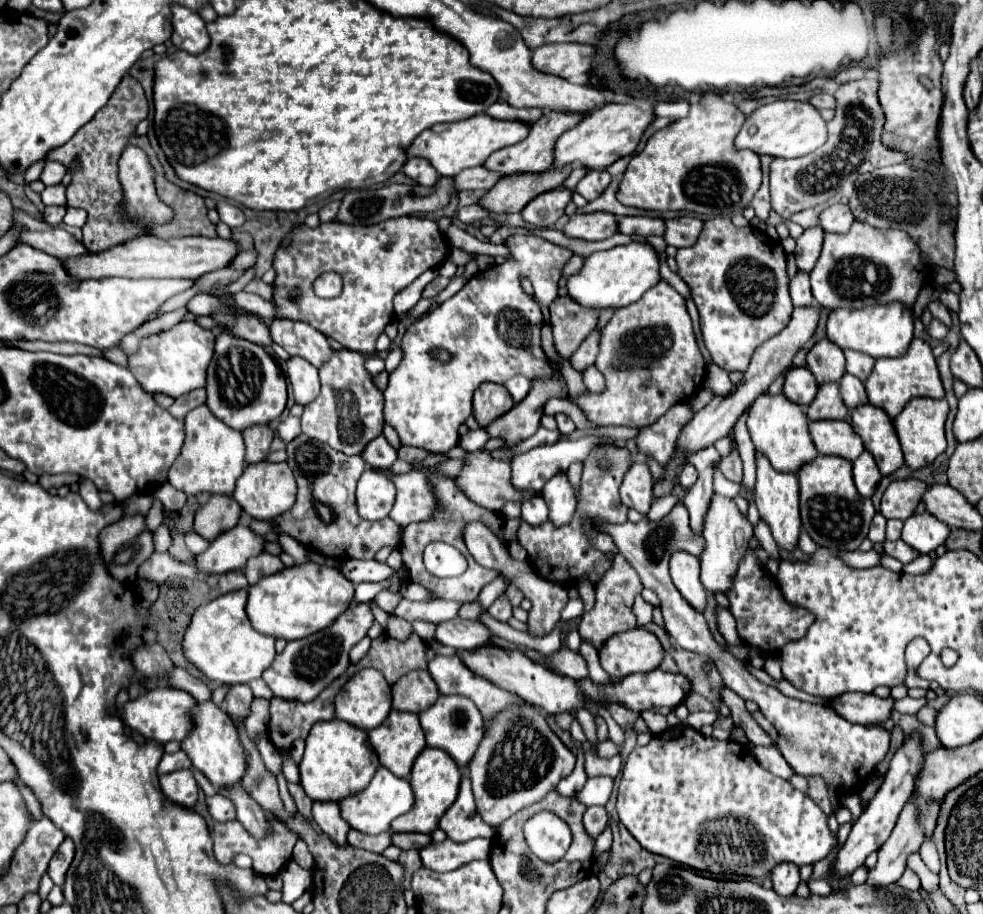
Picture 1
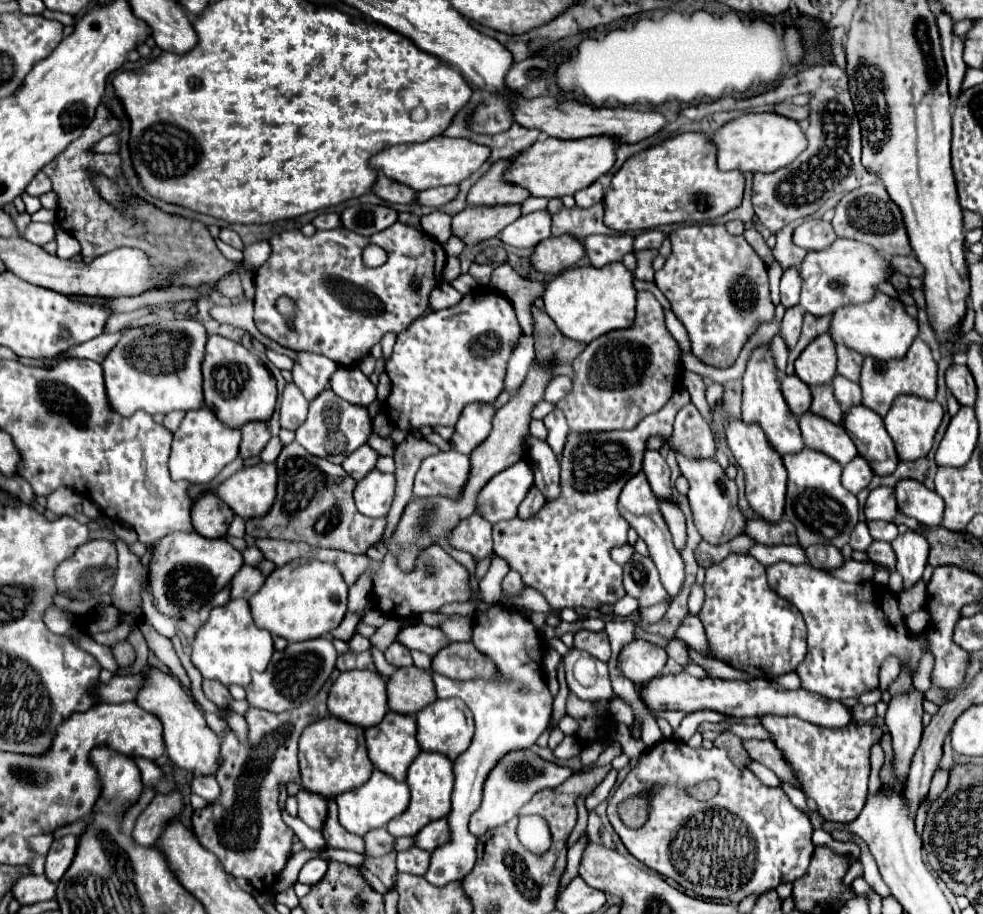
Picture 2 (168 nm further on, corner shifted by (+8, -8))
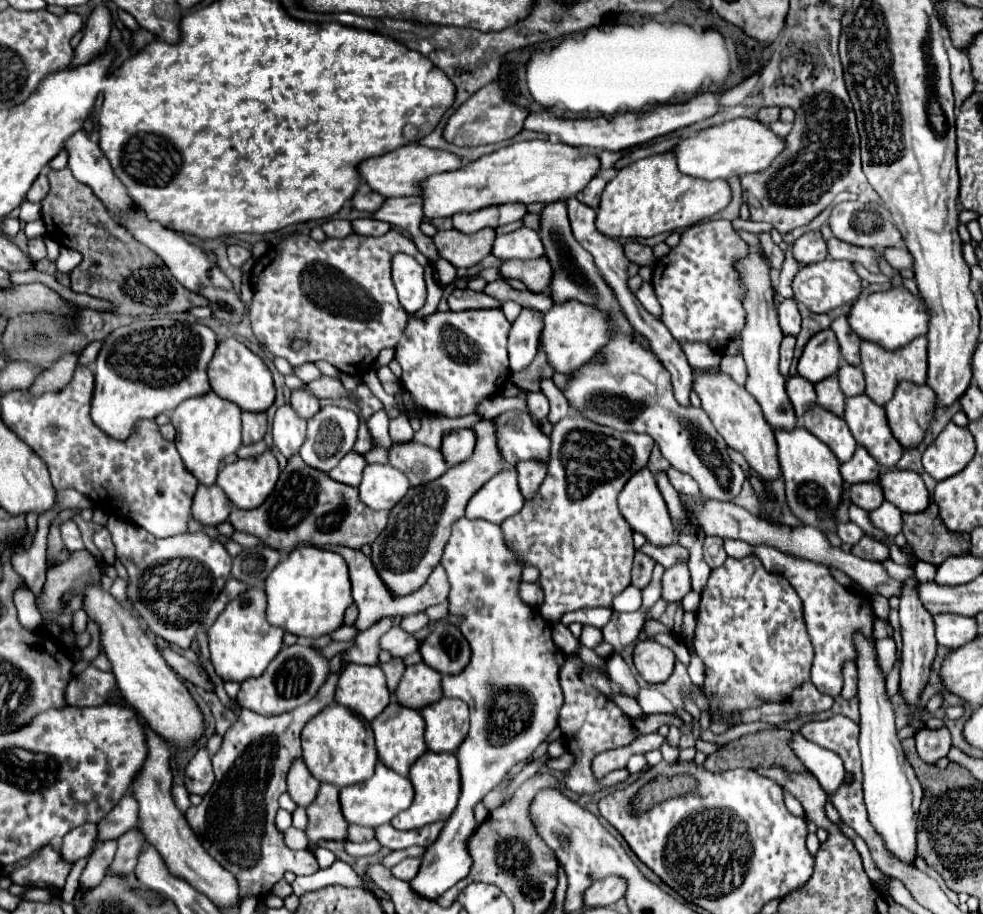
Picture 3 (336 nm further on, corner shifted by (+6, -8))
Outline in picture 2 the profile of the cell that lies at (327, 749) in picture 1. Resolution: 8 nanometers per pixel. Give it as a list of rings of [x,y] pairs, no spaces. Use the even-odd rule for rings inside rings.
[[[326,716],[304,728],[298,758],[302,772],[300,784],[310,792],[320,792],[324,798],[338,796],[344,792],[342,788],[360,788],[360,784],[364,784],[374,770],[364,742],[364,728],[356,728],[356,724],[348,724],[336,716]]]

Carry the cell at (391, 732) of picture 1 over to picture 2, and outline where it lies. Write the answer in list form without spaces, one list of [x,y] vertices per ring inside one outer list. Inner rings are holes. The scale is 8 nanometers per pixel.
[[[388,712],[384,720],[366,730],[370,760],[382,772],[396,780],[406,778],[406,770],[420,754],[416,742],[416,718]]]

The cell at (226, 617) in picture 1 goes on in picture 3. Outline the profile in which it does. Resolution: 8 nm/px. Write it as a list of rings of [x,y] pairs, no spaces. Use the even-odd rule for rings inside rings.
[[[248,588],[236,600],[232,600],[208,628],[210,662],[214,672],[224,682],[242,682],[248,678],[258,678],[270,660],[282,648],[284,632],[266,620],[266,594],[262,588]]]

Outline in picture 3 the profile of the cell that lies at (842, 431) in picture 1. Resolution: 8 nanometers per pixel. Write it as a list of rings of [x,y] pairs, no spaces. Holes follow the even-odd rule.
[[[812,406],[804,416],[800,426],[806,426],[818,440],[822,440],[840,462],[846,462],[856,452],[856,442],[846,426],[846,422],[822,406]]]

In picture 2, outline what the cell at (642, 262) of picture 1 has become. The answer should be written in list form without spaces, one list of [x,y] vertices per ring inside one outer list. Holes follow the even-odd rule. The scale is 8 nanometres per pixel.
[[[624,264],[568,270],[546,286],[542,298],[546,314],[554,320],[562,336],[584,344],[590,344],[612,330],[630,328],[636,318],[636,288],[632,284],[632,272],[628,272]]]

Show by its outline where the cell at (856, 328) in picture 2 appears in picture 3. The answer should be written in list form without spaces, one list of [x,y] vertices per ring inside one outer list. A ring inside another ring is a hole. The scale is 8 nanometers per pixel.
[[[892,288],[888,292],[870,292],[860,296],[848,314],[850,328],[860,336],[860,340],[868,340],[880,344],[884,350],[894,352],[904,344],[912,342],[914,338],[928,332],[928,318],[926,318],[924,302],[912,296],[906,288]]]

